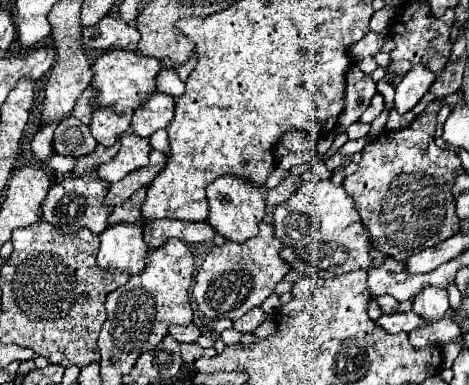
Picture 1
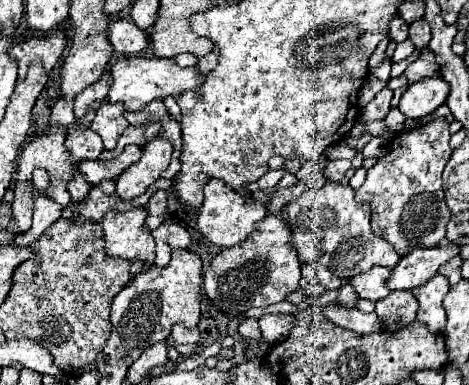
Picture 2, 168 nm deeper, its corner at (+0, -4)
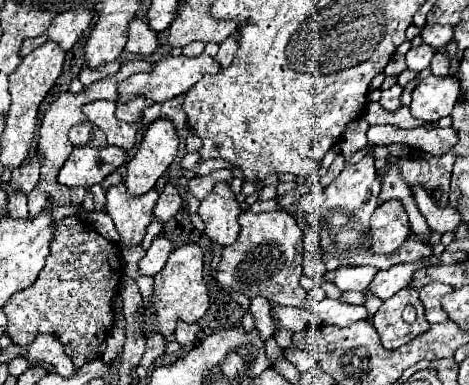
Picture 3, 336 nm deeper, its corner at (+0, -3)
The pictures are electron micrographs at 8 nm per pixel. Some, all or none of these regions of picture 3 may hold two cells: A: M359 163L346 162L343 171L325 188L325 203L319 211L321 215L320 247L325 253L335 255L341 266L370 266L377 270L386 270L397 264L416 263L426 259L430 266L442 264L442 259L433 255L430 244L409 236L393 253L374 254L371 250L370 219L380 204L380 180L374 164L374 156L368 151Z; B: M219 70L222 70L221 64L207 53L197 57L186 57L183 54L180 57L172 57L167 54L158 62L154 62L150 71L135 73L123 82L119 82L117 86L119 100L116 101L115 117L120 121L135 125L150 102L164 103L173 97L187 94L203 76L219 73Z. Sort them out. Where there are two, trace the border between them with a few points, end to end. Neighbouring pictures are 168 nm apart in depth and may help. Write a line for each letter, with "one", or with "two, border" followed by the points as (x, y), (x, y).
A: one
B: two, border (118, 100), (127, 100), (141, 95), (150, 101)

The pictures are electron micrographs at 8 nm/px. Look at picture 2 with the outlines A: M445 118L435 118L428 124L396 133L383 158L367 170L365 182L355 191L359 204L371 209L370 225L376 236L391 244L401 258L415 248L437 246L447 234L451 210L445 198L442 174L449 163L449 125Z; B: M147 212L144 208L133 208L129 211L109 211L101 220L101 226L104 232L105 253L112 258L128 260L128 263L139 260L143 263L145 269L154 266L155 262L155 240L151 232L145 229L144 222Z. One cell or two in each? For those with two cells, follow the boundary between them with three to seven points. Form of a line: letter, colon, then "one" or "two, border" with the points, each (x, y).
A: one
B: one

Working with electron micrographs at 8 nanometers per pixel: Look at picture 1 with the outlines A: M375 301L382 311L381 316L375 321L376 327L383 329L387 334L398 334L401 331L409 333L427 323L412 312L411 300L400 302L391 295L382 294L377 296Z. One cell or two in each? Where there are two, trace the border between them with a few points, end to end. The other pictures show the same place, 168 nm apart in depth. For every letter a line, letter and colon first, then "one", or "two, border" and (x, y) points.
A: two, border (411, 311), (396, 311), (382, 313)

